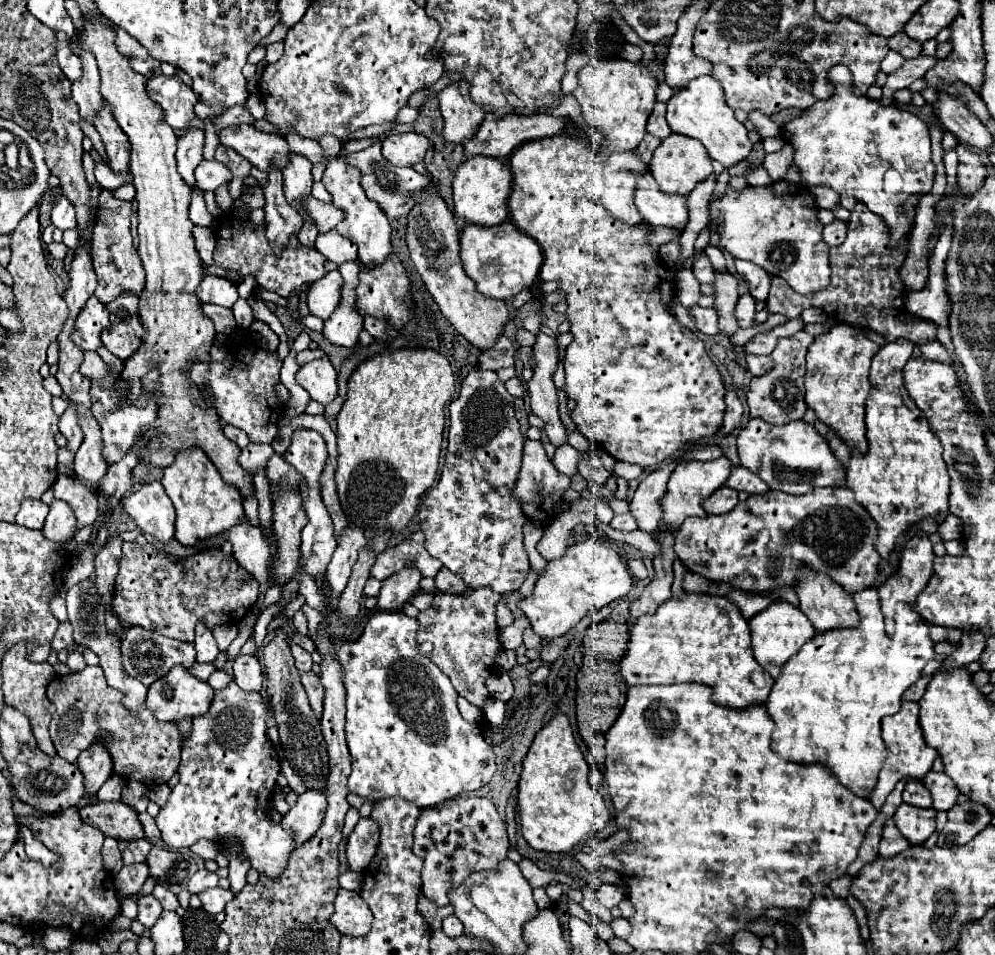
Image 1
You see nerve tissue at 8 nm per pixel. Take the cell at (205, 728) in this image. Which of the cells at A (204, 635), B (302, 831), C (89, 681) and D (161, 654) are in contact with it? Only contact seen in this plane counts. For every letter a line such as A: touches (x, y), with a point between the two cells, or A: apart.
A: apart
B: touches (290, 833)
C: touches (180, 755)
D: apart

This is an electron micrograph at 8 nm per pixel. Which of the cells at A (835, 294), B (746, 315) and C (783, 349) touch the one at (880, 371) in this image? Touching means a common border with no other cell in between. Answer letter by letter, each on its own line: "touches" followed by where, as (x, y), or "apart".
A: touches (903, 338)
B: apart
C: apart

